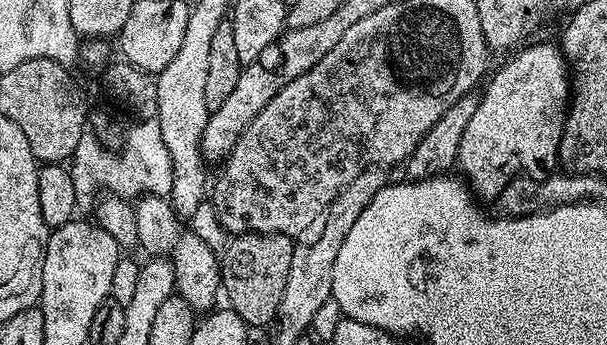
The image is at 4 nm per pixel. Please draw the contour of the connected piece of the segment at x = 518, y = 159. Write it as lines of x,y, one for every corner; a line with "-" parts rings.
556,44
525,48
520,48
517,51
519,53
514,52
514,57
493,78
488,78
489,86
485,93
480,94
479,107
475,107
475,115
471,115
463,131
463,140
459,143
457,165
462,169
460,172
470,190
482,202
496,202
503,189
520,173
534,179
545,179
559,169
557,152
565,130
565,115
571,102
571,79
564,54

